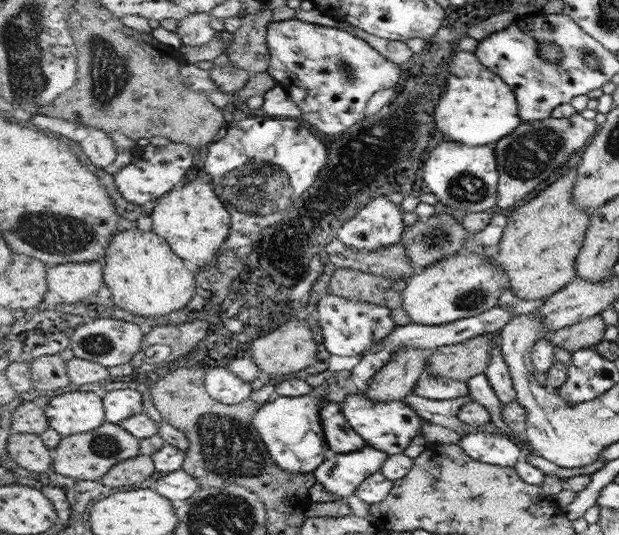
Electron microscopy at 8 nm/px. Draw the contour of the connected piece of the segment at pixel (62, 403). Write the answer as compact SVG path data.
M66 392L46 405L46 416L51 428L63 436L75 436L100 429L108 423L103 397L94 392Z

